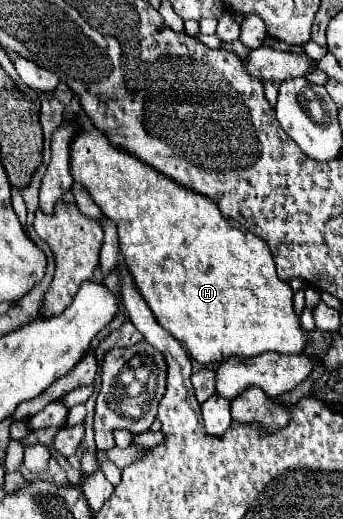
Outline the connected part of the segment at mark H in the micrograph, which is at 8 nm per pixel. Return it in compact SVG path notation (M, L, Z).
M83 127L73 137L73 141L71 141L71 175L73 175L75 183L85 187L89 197L99 205L101 213L115 223L117 233L119 233L119 249L123 255L123 263L135 281L137 291L141 293L141 297L145 299L149 309L153 311L157 323L165 331L169 331L177 341L181 341L195 361L205 365L205 363L221 363L223 359L227 359L231 355L253 357L253 355L261 355L265 351L277 351L277 353L301 353L303 351L305 337L301 335L301 321L293 313L293 291L291 291L289 283L283 283L277 277L275 263L271 259L271 251L269 251L267 243L255 235L247 235L245 231L239 231L237 227L233 227L221 215L221 211L213 199L207 199L201 193L193 193L193 191L189 191L189 187L181 187L177 181L169 179L167 175L161 175L159 171L153 171L153 167L149 167L147 163L141 163L141 159L137 159L135 155L125 153L125 149L111 145L107 135L103 135L103 131L99 131L97 127Z

